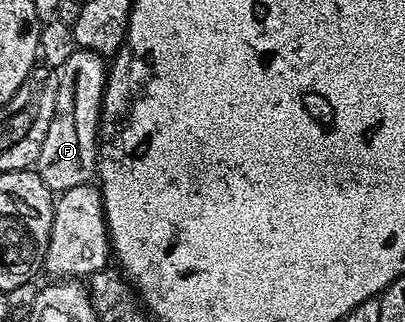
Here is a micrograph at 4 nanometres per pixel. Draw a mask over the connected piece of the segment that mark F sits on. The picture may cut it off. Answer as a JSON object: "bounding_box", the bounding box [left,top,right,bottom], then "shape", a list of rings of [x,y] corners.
{"bounding_box":[34,47,106,195],"shape":[[[77,47],[70,59],[58,69],[58,99],[54,99],[54,119],[50,119],[50,131],[42,139],[42,151],[34,166],[40,174],[42,183],[59,195],[70,191],[70,187],[87,185],[93,180],[98,169],[98,134],[102,120],[102,102],[104,100],[104,82],[106,80],[106,61],[100,54]]]}

